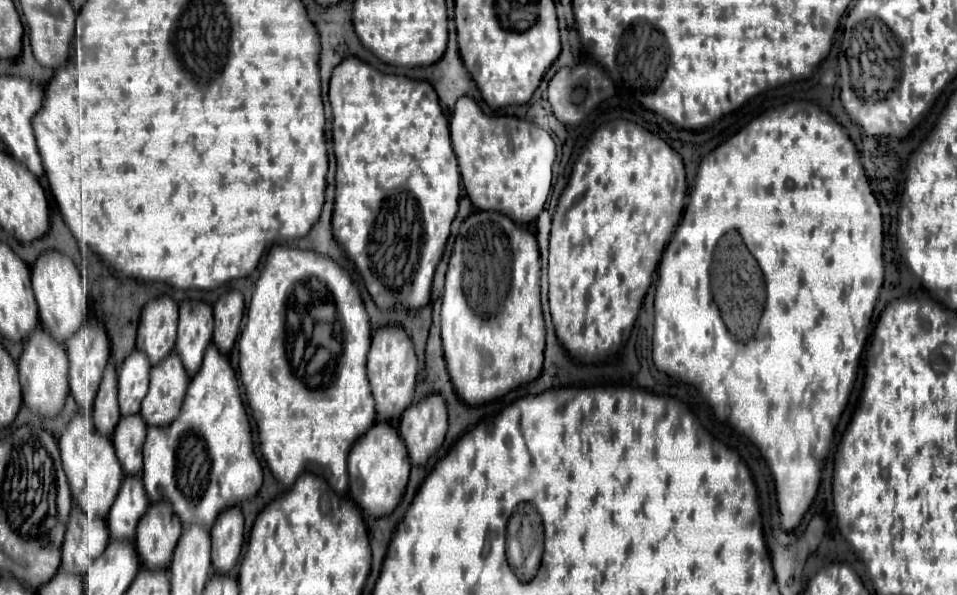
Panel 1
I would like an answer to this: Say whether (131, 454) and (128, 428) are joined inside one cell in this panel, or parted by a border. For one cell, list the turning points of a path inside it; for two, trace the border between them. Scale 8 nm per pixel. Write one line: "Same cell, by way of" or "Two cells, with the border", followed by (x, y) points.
Same cell, by way of (128, 449)

